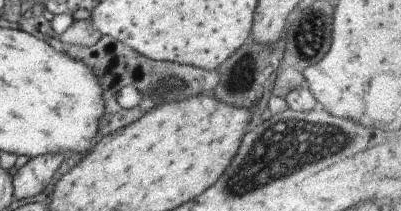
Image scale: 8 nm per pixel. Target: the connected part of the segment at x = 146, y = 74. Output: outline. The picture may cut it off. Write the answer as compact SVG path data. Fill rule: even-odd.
M106 35L101 36L92 46L70 46L64 53L68 57L76 57L78 61L85 62L86 67L90 65L92 71L96 73L98 81L102 83L100 89L102 89L102 99L104 99L104 113L102 113L102 121L98 121L100 123L98 139L105 137L108 133L113 133L116 129L126 127L126 124L136 121L144 113L148 113L154 105L160 105L162 101L180 101L180 99L184 101L186 97L192 97L198 93L211 96L218 83L217 70L207 71L193 66L152 60L135 53L134 49L130 49L124 43L115 41ZM124 85L132 85L138 91L168 91L168 93L140 93L138 105L132 109L120 109L116 105L116 93Z

